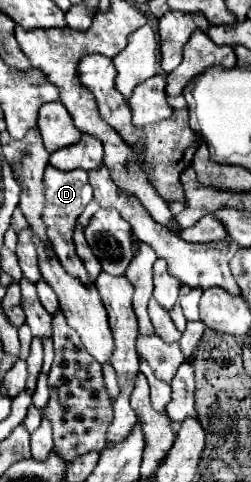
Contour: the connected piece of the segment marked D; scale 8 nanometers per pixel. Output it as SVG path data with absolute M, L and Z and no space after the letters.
M48 165L46 173L44 173L44 211L42 211L42 221L46 225L46 235L54 247L54 253L58 255L62 267L74 275L80 277L80 281L84 281L88 287L94 287L92 281L88 281L88 273L84 269L82 259L76 253L74 247L74 229L76 229L76 219L80 217L80 213L84 211L84 207L92 201L92 187L88 185L88 175L84 169L74 169L74 171L60 171L52 165Z

